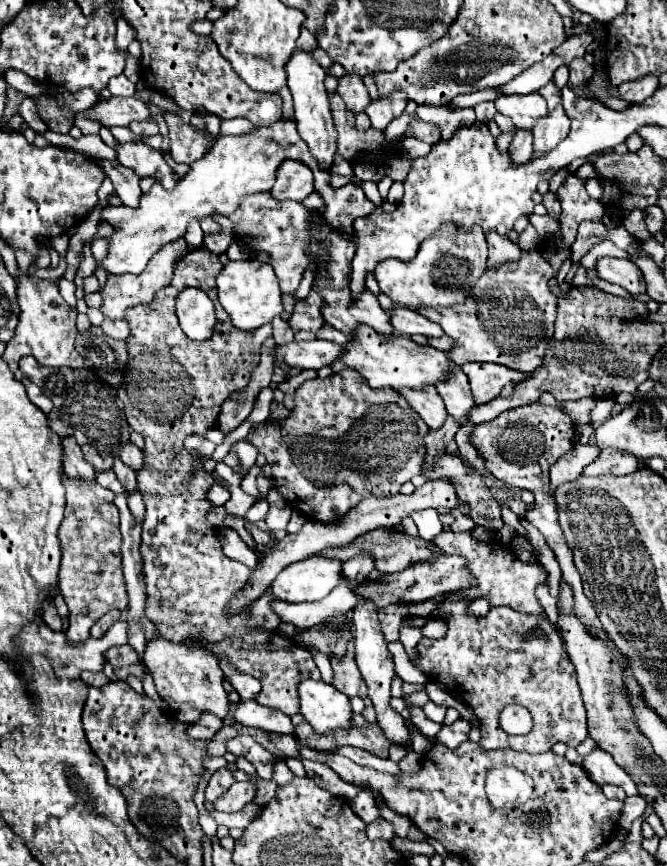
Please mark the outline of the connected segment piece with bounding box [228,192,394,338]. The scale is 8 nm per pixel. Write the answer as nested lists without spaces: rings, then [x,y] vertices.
[[[270,192],[252,194],[248,196],[240,208],[228,216],[234,222],[234,238],[248,246],[254,252],[268,252],[272,256],[270,266],[274,268],[280,288],[284,294],[292,294],[298,288],[298,282],[302,278],[304,268],[308,266],[310,258],[306,254],[306,248],[310,246],[316,264],[324,264],[324,270],[318,276],[320,294],[324,298],[322,316],[326,322],[330,322],[336,330],[352,336],[354,330],[362,324],[372,326],[382,338],[392,338],[394,328],[390,326],[390,316],[380,308],[376,296],[366,290],[358,302],[350,298],[348,278],[350,278],[350,262],[354,258],[356,242],[354,238],[346,238],[338,232],[334,232],[320,216],[316,216],[310,224],[310,210],[304,208],[300,202],[276,202]]]

